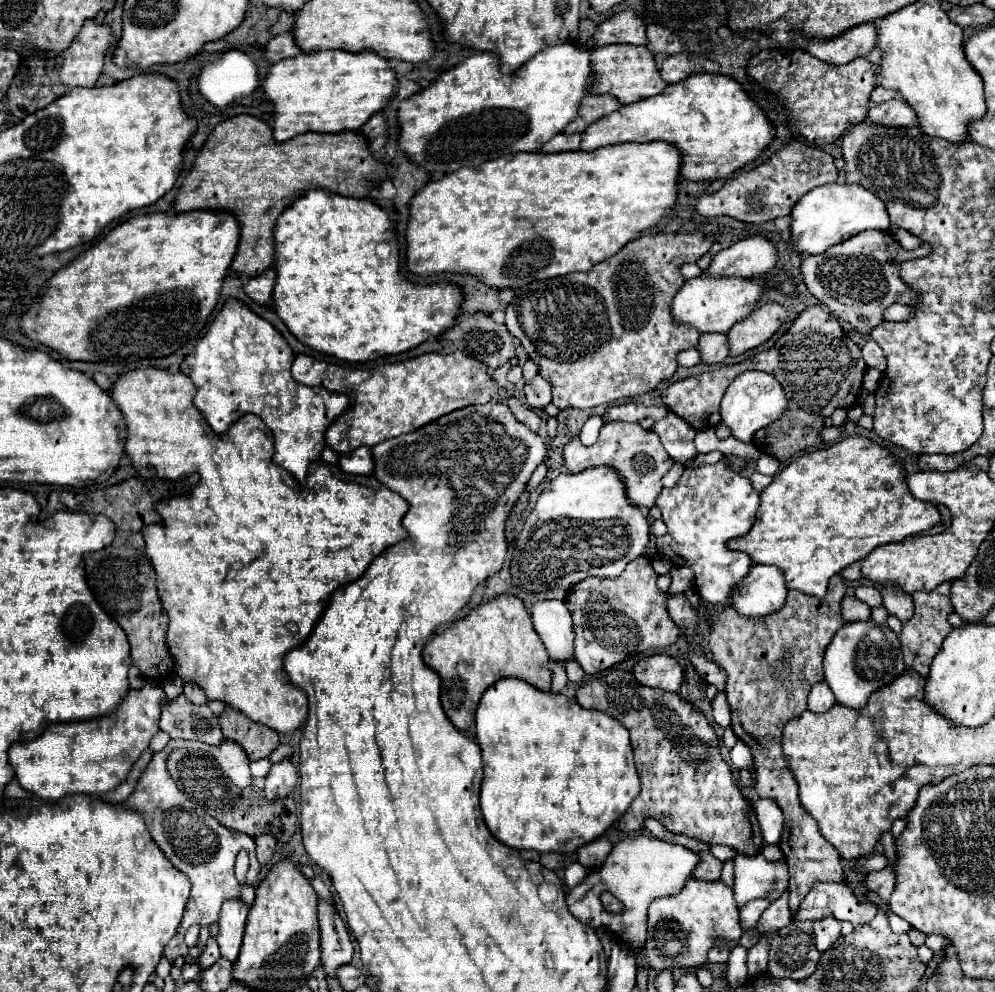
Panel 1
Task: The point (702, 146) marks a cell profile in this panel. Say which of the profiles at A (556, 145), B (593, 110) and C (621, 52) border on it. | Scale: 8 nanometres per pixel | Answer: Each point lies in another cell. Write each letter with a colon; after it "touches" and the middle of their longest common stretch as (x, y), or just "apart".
A: touches (580, 140)
B: touches (601, 117)
C: touches (646, 97)

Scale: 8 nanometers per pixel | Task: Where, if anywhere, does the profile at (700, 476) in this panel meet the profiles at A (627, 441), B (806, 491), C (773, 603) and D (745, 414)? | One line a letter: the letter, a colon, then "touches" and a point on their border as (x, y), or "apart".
A: touches (657, 496)
B: touches (756, 514)
C: touches (740, 583)
D: apart

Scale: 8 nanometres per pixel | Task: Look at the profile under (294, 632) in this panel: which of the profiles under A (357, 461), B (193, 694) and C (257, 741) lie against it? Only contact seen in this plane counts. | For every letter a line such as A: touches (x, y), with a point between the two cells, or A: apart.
A: touches (353, 474)
B: touches (199, 687)
C: touches (255, 721)

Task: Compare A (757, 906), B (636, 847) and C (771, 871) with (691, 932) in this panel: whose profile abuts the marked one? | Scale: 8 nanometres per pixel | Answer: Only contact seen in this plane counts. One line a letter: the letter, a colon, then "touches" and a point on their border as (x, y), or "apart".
A: touches (739, 920)
B: touches (652, 902)
C: touches (734, 897)

